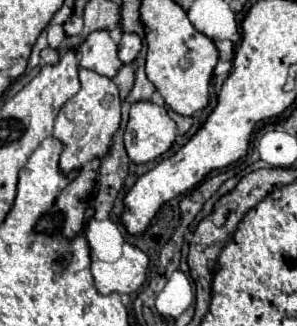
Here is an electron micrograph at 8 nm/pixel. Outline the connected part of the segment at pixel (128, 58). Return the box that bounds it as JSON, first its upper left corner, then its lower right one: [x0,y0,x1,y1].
[118,33,142,65]

